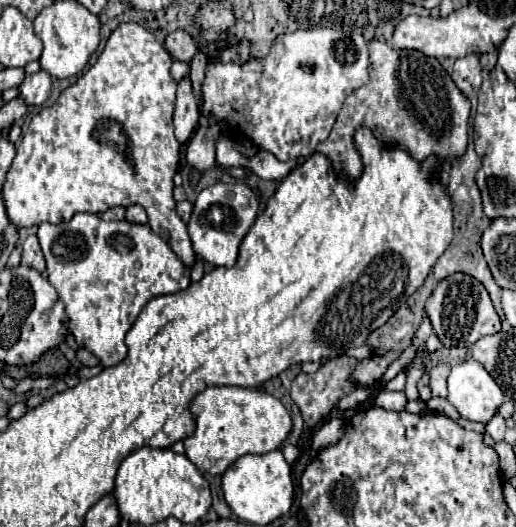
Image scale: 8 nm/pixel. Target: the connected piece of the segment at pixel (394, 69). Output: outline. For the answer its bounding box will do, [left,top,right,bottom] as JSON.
[317,37,471,177]

